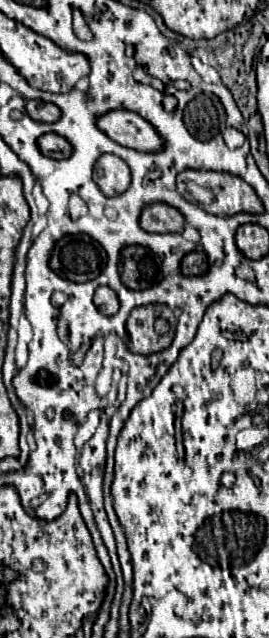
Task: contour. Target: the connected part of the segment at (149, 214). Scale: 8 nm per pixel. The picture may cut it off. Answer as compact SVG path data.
M153 203L141 211L139 225L149 233L183 233L185 217L175 207Z

